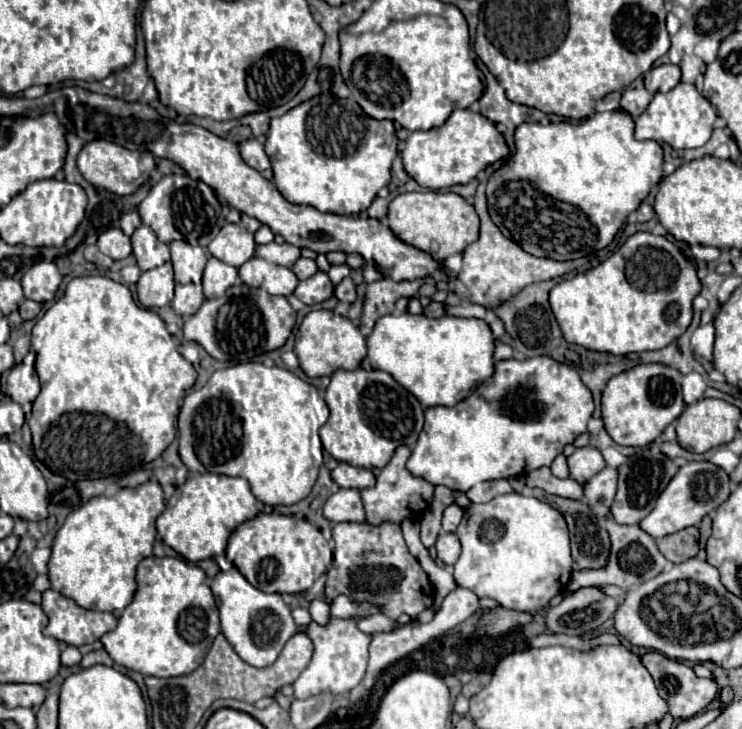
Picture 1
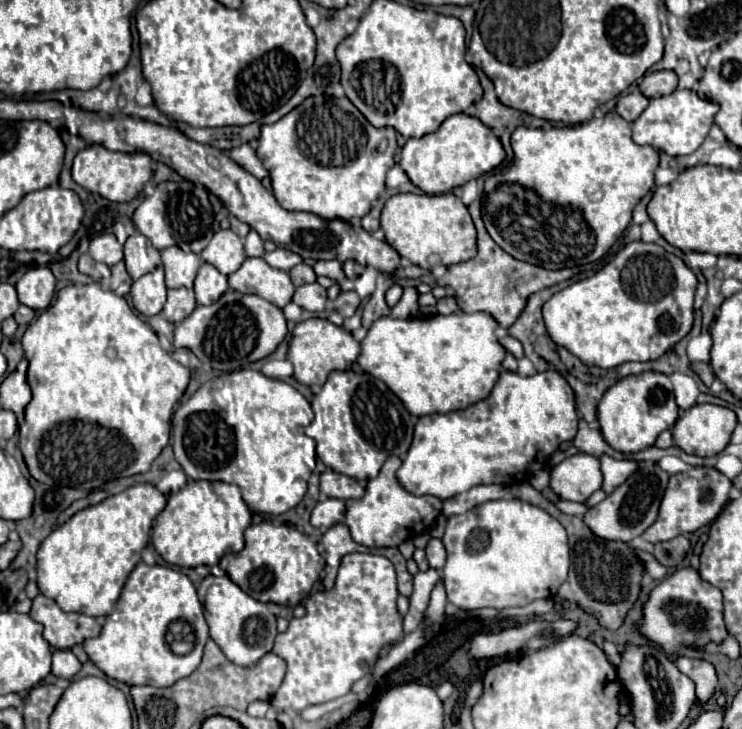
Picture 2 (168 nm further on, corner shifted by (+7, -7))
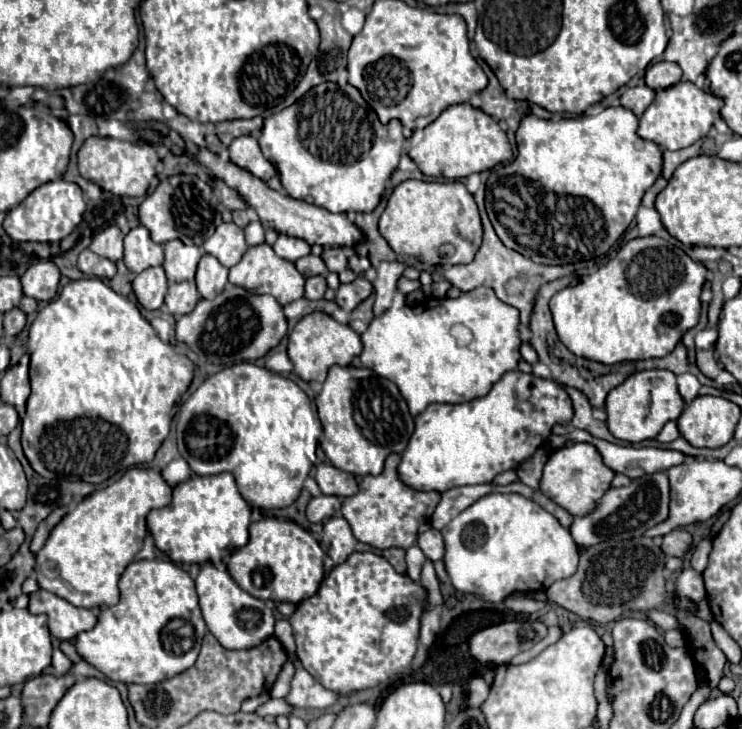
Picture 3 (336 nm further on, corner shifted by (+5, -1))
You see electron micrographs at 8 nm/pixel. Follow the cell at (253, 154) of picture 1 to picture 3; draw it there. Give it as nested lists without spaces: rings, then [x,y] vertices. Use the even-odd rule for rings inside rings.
[[[251,135],[237,137],[229,145],[229,155],[237,167],[249,171],[251,175],[255,175],[261,181],[269,181],[271,177],[277,175],[277,169],[263,157],[263,153],[257,145],[257,139]]]

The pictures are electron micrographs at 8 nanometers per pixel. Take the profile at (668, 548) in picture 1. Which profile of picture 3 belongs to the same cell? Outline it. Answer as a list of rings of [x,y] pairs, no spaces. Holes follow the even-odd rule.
[[[675,529],[663,537],[661,549],[665,555],[683,557],[691,549],[691,535],[685,529]]]

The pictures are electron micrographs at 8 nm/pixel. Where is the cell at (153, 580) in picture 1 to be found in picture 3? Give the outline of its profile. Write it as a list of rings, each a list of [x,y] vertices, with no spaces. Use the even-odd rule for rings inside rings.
[[[141,559],[129,563],[119,579],[121,601],[113,607],[101,609],[101,625],[97,623],[91,631],[83,631],[75,637],[77,653],[93,667],[97,667],[107,679],[121,683],[159,683],[185,669],[189,669],[199,653],[201,639],[207,631],[197,603],[195,583],[181,567],[163,559]],[[181,618],[194,628],[193,649],[181,655],[165,653],[161,649],[161,627],[169,619]]]

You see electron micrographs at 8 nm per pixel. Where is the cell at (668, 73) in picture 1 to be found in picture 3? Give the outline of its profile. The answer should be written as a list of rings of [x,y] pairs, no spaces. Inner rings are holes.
[[[659,61],[659,63],[653,63],[647,73],[645,73],[645,83],[651,87],[651,89],[665,89],[665,87],[671,87],[675,83],[681,81],[681,69],[679,65],[675,63],[667,63],[667,61]]]

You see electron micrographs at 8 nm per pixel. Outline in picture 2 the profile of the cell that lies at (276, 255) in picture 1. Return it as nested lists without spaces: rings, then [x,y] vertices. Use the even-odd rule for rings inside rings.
[[[277,247],[277,249],[271,251],[271,253],[265,253],[263,259],[265,259],[271,267],[281,269],[281,271],[289,271],[289,269],[293,269],[295,265],[299,265],[299,263],[303,261],[299,255],[293,255],[291,251],[287,251],[287,249],[283,249],[283,247]]]

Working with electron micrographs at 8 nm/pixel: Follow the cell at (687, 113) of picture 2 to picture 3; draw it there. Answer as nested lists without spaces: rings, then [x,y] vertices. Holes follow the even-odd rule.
[[[679,81],[677,85],[671,85],[667,89],[659,89],[655,95],[655,101],[647,107],[643,117],[639,119],[639,137],[657,143],[661,149],[677,151],[683,147],[693,145],[695,141],[703,139],[709,129],[713,127],[715,119],[719,117],[723,101],[711,93],[705,93],[703,89],[695,87],[689,81]]]

